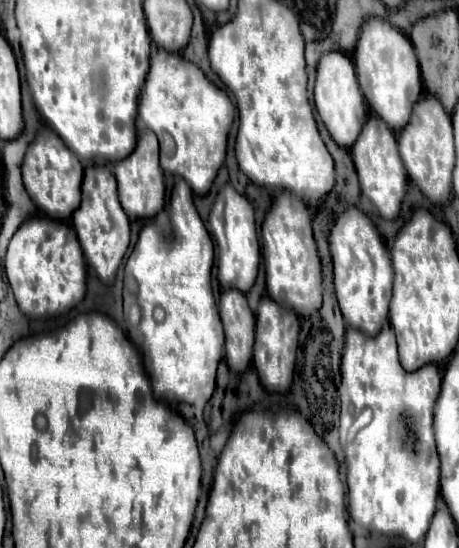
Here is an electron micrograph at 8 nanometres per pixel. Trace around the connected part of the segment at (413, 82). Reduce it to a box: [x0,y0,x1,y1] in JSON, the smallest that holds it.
[354,17,422,129]

